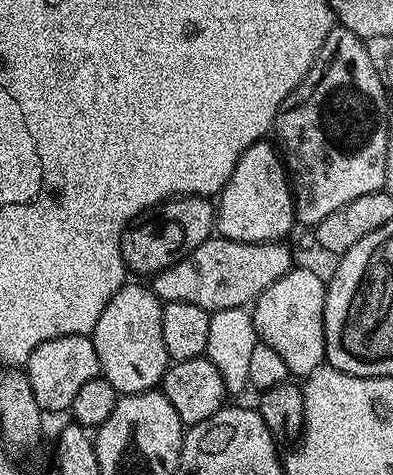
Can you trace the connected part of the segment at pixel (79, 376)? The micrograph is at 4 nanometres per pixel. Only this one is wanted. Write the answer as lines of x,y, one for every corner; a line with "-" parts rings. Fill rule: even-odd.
66,334
53,340
45,340
37,344
37,348
29,356
25,363
25,373
31,381
40,410
70,411
77,392
89,381
100,377
97,348
93,348
90,337
85,334

